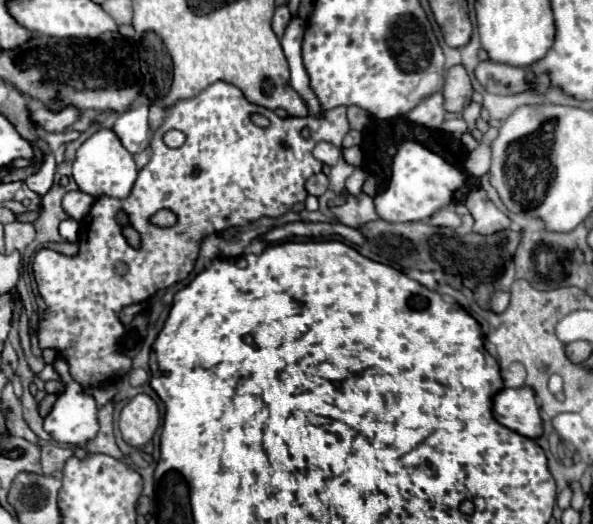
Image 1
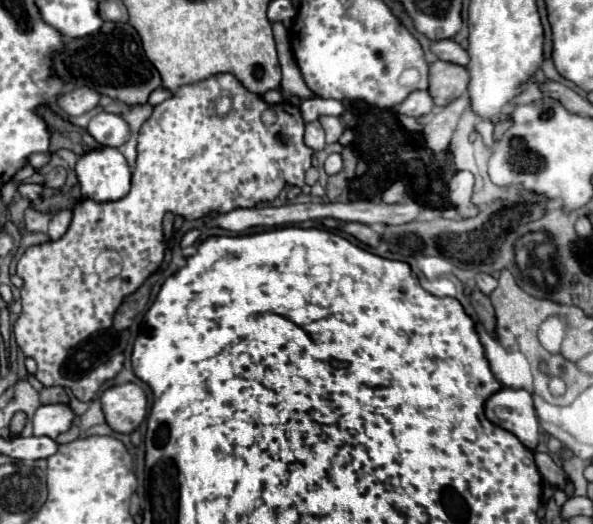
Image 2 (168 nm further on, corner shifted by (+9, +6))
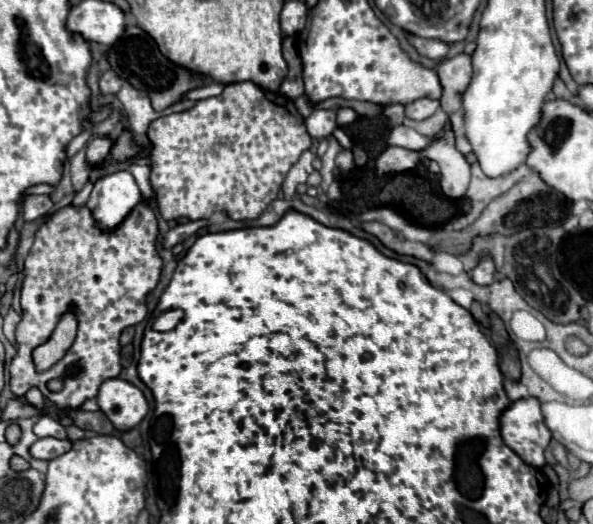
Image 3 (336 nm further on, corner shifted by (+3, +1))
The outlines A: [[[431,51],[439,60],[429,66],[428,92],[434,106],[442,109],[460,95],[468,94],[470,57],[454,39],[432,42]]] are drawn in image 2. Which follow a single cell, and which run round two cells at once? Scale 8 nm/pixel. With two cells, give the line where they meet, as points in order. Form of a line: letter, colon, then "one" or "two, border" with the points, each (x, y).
A: two, border (439, 60), (447, 60), (467, 68)

